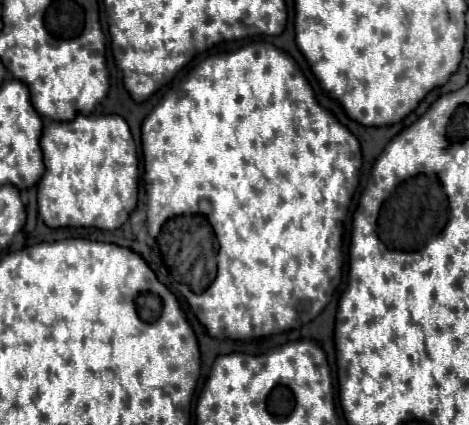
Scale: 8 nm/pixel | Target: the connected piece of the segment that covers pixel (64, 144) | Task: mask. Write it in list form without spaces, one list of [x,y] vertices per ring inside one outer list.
[[[118,114],[48,122],[42,134],[46,172],[38,184],[38,212],[46,226],[120,228],[138,202],[138,156],[126,120]]]

